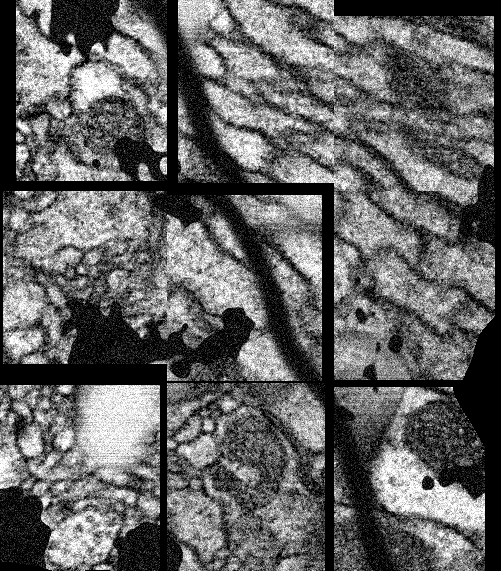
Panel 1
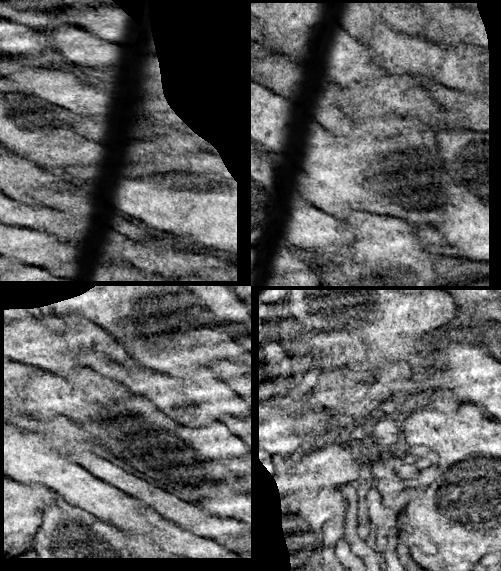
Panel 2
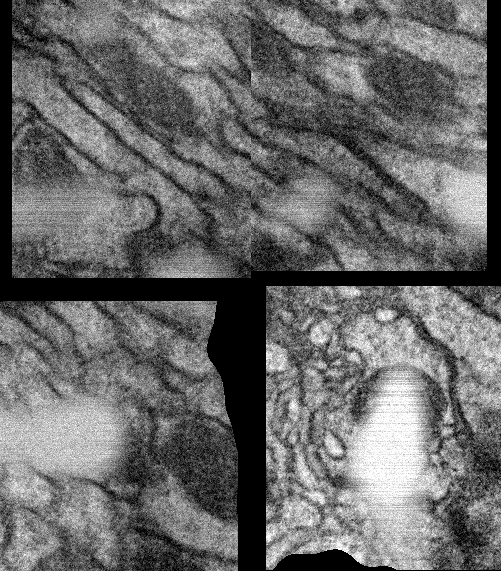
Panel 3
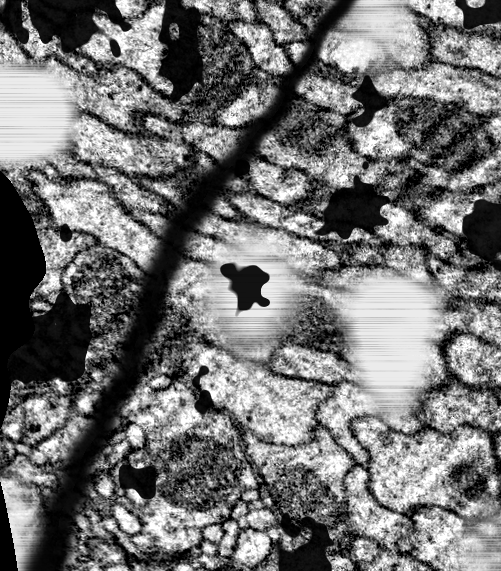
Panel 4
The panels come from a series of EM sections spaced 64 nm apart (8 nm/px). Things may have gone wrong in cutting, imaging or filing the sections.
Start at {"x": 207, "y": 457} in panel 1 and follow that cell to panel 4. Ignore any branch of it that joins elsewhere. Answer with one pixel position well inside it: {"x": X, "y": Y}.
{"x": 253, "y": 546}

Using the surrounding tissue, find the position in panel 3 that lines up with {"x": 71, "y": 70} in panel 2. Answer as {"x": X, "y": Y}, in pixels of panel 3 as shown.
{"x": 298, "y": 2}

